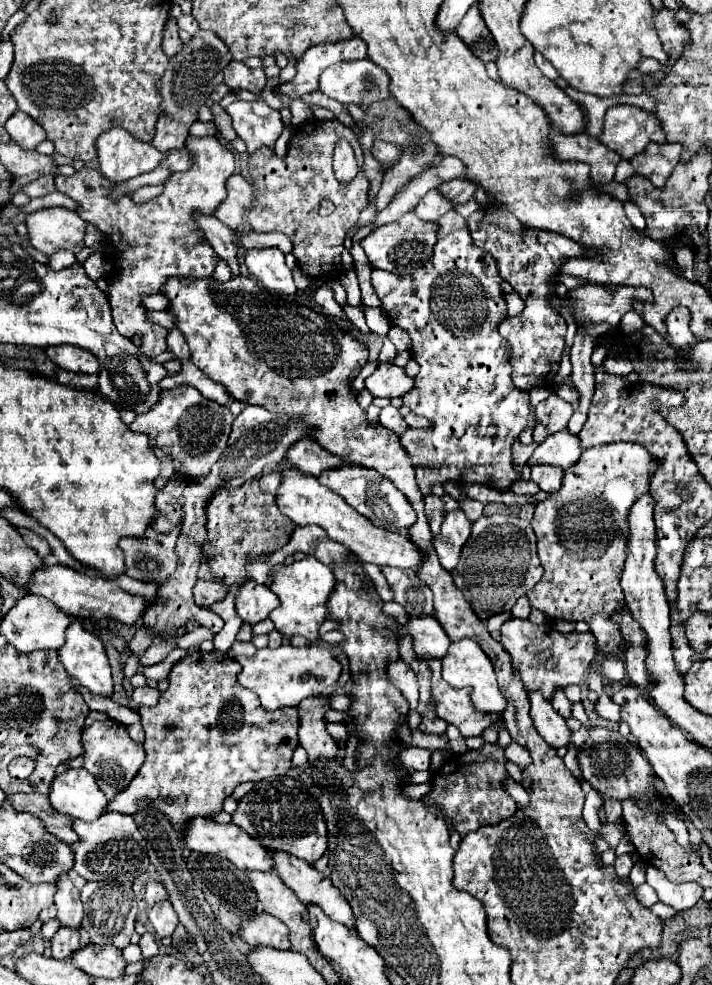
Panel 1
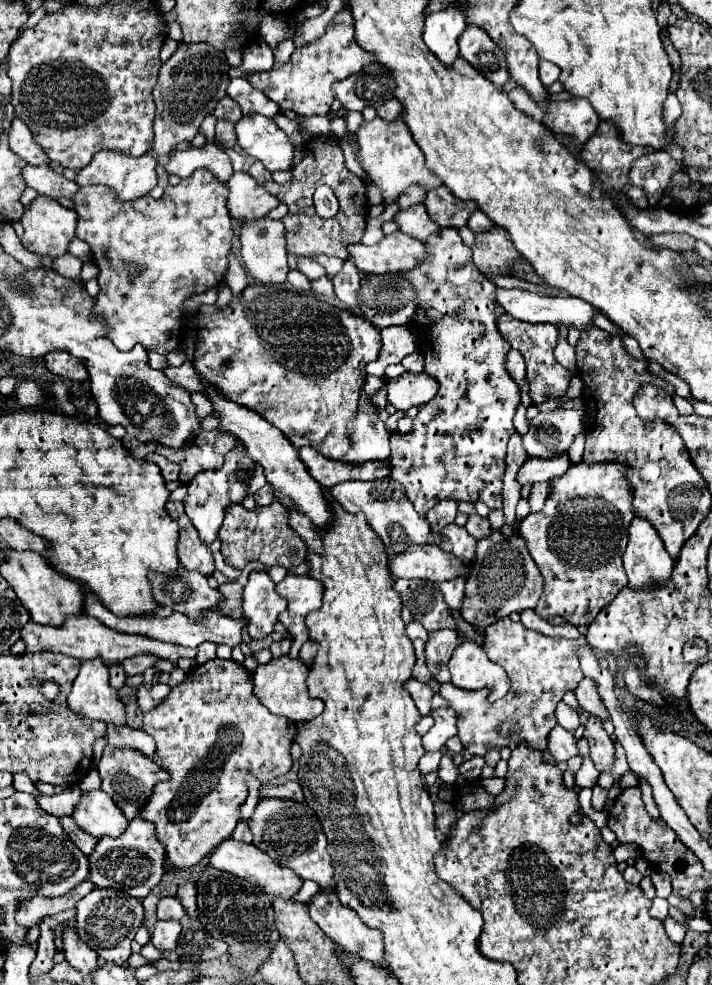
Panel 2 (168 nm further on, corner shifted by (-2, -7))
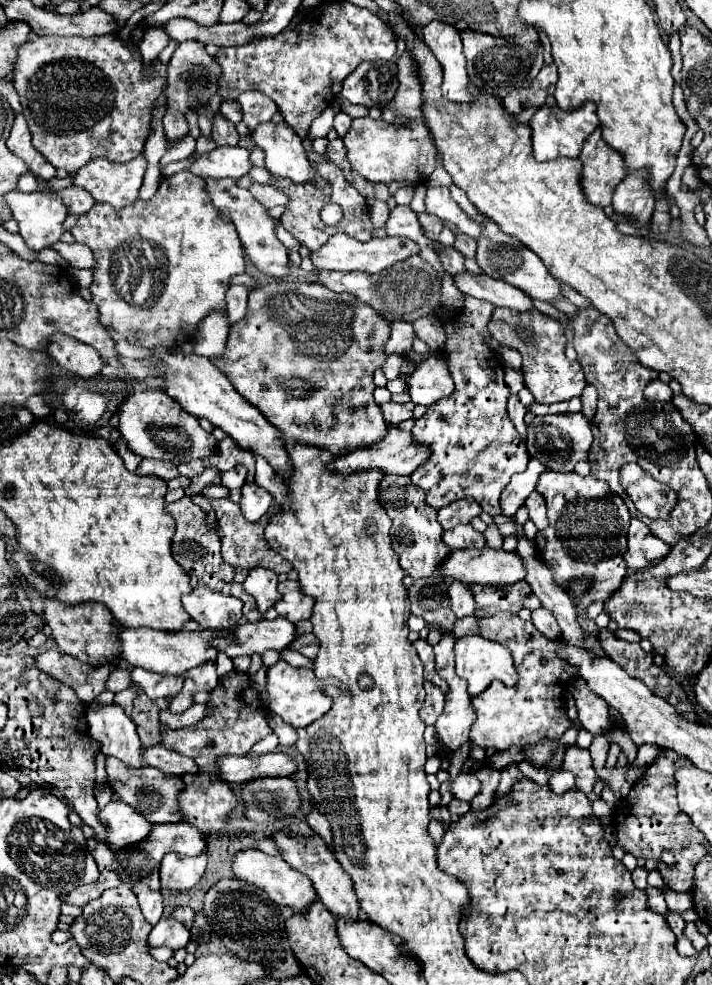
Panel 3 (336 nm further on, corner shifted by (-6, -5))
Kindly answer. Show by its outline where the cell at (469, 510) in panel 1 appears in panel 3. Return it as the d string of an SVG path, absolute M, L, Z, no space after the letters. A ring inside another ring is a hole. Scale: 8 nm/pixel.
M491 525L491 527L487 527L487 531L483 533L485 535L485 539L487 539L487 545L489 547L501 547L501 543L503 543L503 537L501 537L501 533L499 533L499 529L497 529L497 525Z

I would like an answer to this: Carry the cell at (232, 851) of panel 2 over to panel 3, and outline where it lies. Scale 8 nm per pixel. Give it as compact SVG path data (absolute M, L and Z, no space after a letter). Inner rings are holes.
M259 849L239 851L239 853L233 857L233 873L235 873L239 879L243 879L243 881L247 881L247 883L251 883L251 885L263 889L265 893L269 893L271 901L275 901L277 905L289 907L295 915L307 913L307 909L309 909L309 907L313 905L313 901L317 899L311 881L309 881L303 873L291 869L281 857L269 857L269 855L265 855L263 851L259 851Z

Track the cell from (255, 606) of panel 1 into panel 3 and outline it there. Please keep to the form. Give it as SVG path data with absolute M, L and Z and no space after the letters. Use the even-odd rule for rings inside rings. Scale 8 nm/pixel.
M255 567L249 571L247 579L243 581L243 587L249 595L255 597L257 601L257 609L261 613L265 613L269 607L275 605L275 601L279 599L277 593L277 573L271 569L263 569L263 567Z

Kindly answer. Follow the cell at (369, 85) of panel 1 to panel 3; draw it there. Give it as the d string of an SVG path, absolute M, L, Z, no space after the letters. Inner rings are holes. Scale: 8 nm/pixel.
M363 61L341 85L341 95L357 105L385 107L397 93L397 65L393 61Z

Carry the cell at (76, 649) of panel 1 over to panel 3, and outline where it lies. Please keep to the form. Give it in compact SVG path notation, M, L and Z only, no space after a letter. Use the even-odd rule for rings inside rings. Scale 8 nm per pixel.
M105 705L101 709L87 709L89 735L99 741L105 757L117 757L129 767L145 767L141 761L141 741L135 731L135 723L117 705Z

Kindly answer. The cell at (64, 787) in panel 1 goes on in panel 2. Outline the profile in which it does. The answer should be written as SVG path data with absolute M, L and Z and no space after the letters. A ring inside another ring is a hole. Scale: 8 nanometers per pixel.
M101 789L85 791L81 795L81 801L75 805L71 817L85 833L97 839L103 835L117 837L125 831L129 823L119 807L113 803L113 799Z

